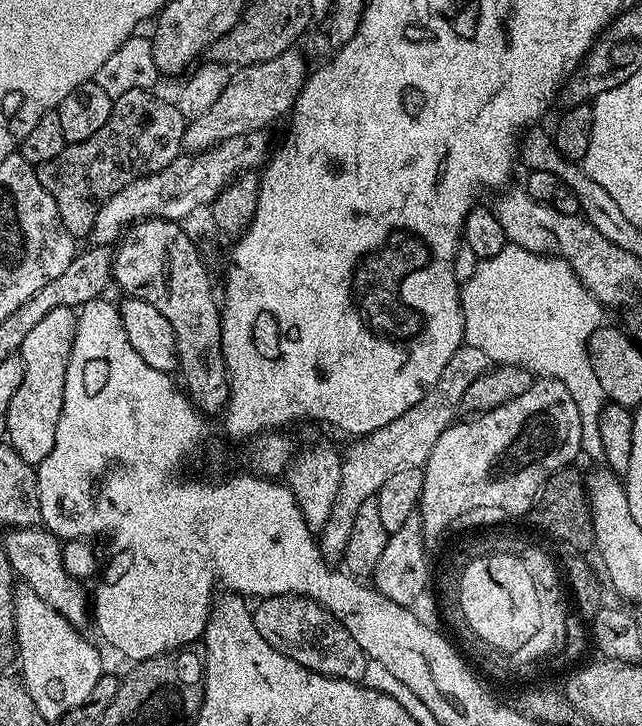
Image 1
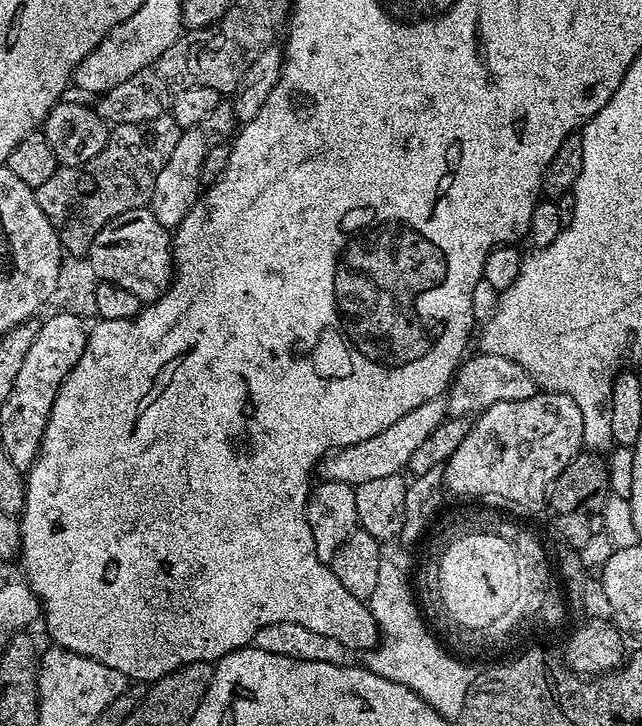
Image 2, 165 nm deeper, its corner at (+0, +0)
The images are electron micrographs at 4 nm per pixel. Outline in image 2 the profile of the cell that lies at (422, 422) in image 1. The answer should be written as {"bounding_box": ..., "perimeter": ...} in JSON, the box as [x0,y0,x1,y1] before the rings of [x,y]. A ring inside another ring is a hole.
{"bounding_box":[446,351,538,416],"perimeter":[[[481,351],[480,356],[469,355],[456,369],[456,375],[446,393],[446,412],[448,416],[467,416],[479,414],[485,408],[498,402],[516,402],[530,398],[538,390],[536,379],[518,362],[505,356]]]}

